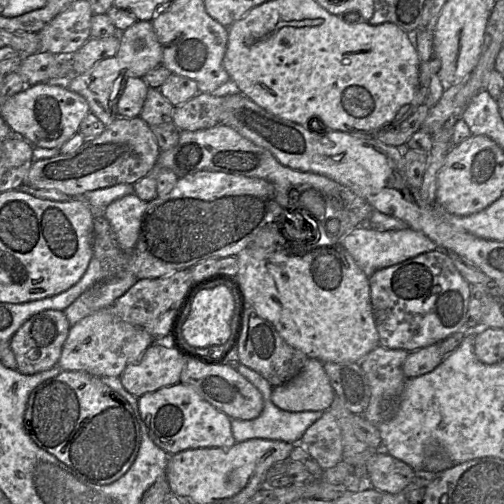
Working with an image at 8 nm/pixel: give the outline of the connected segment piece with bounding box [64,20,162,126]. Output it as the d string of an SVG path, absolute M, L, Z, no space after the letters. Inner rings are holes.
M137 20L120 33L119 48L112 57L99 61L85 73L71 75L64 85L84 97L88 102L90 112L105 126L108 126L118 117L117 103L127 79L143 77L159 65L162 65L162 46L152 22Z

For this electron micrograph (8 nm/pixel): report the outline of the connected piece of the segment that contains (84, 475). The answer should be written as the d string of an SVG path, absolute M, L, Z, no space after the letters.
M63 370L55 377L38 385L30 394L24 415L24 426L27 434L38 447L54 455L60 462L65 464L79 480L96 485L110 484L125 474L135 461L141 445L141 428L128 401L118 392L106 385L101 377L88 374L87 372Z

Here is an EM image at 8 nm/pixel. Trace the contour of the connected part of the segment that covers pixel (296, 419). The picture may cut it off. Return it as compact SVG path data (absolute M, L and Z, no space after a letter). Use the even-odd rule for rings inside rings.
M240 364L236 368L237 372L251 382L262 394L264 408L259 417L252 420L231 420L231 429L235 441L243 442L249 439L266 439L278 440L292 444L300 443L305 431L318 419L321 418L326 411L304 411L304 412L288 412L279 409L271 400L273 386L260 374L254 370Z

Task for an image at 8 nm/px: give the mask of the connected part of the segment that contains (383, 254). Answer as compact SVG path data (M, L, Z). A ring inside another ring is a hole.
M358 226L344 236L339 244L349 252L368 278L378 270L402 263L438 248L435 242L425 234L409 227L397 231L378 231L368 226Z

